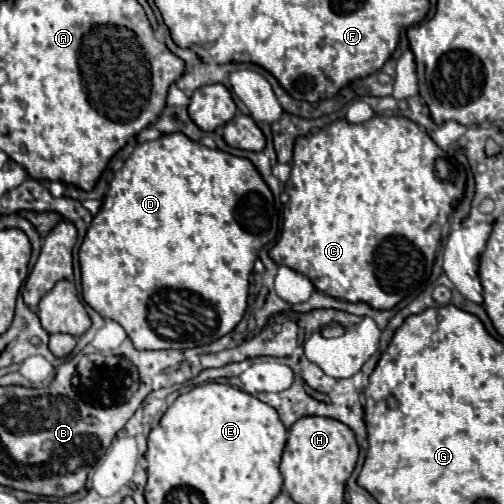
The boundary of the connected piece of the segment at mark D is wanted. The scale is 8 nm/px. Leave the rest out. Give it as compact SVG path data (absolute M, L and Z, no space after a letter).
M182 132L164 134L158 140L136 144L130 158L124 162L122 170L114 176L110 182L110 188L106 192L106 198L102 202L100 212L92 218L92 224L88 226L88 232L84 236L84 242L78 252L80 270L82 270L82 298L86 304L90 304L102 318L110 318L118 322L128 338L132 340L136 350L170 350L170 348L194 348L210 344L228 332L234 330L234 326L240 322L240 318L246 312L246 300L248 300L248 286L250 286L250 274L254 268L254 262L258 258L258 250L264 246L264 238L260 232L276 232L278 224L274 220L274 198L268 188L268 184L262 180L260 172L254 168L254 164L248 158L232 156L222 150L206 148L200 142L190 140Z

